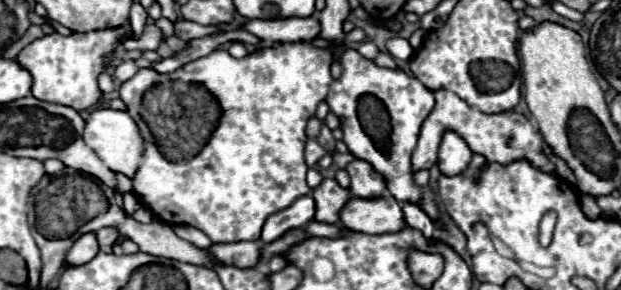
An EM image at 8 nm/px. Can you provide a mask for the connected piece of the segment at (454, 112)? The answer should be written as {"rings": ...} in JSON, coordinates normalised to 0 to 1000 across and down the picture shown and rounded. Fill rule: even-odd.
{"rings":[[[704,307],[694,314],[700,334],[700,369],[688,397],[688,410],[678,431],[675,486],[665,521],[665,583],[691,583],[694,569],[704,562],[704,521],[713,466],[720,452],[733,452],[744,472],[762,528],[778,534],[784,555],[797,555],[807,569],[820,569],[826,555],[852,555],[858,576],[878,597],[894,597],[894,569],[884,555],[884,541],[874,528],[874,472],[868,445],[852,417],[845,397],[829,390],[829,383],[810,383],[810,390],[778,390],[758,362],[752,362],[736,321],[723,307]]]}

